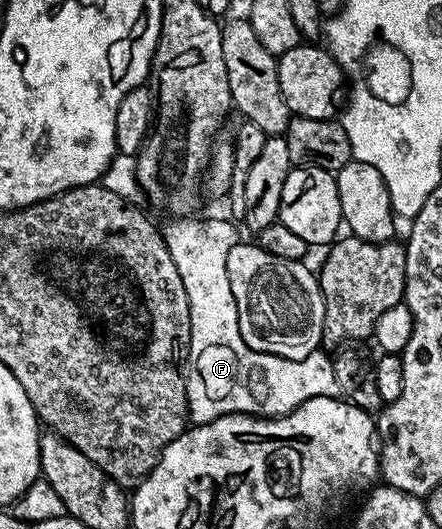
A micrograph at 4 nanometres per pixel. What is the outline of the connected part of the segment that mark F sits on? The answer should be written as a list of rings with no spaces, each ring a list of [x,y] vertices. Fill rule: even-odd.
[[[170,218],[161,225],[160,231],[166,238],[166,245],[172,254],[172,262],[176,262],[176,270],[180,270],[180,282],[184,282],[184,290],[188,290],[188,306],[190,307],[190,350],[184,361],[186,378],[186,397],[188,398],[188,417],[191,425],[207,424],[221,416],[261,416],[273,418],[287,416],[304,402],[321,396],[338,396],[336,372],[333,370],[333,359],[325,351],[319,350],[308,354],[308,358],[289,360],[272,354],[264,354],[252,350],[244,342],[238,325],[236,298],[232,294],[232,286],[228,282],[228,266],[226,259],[230,251],[240,242],[238,228],[233,219],[198,220],[199,218]]]

